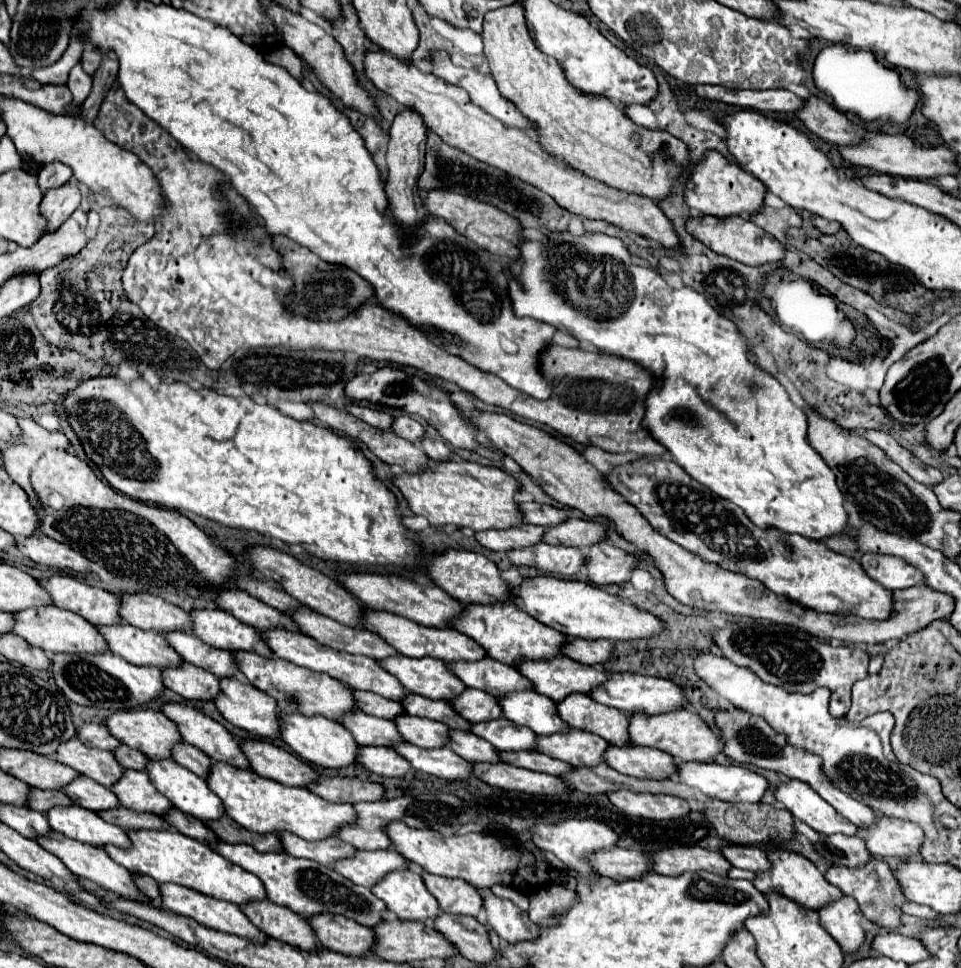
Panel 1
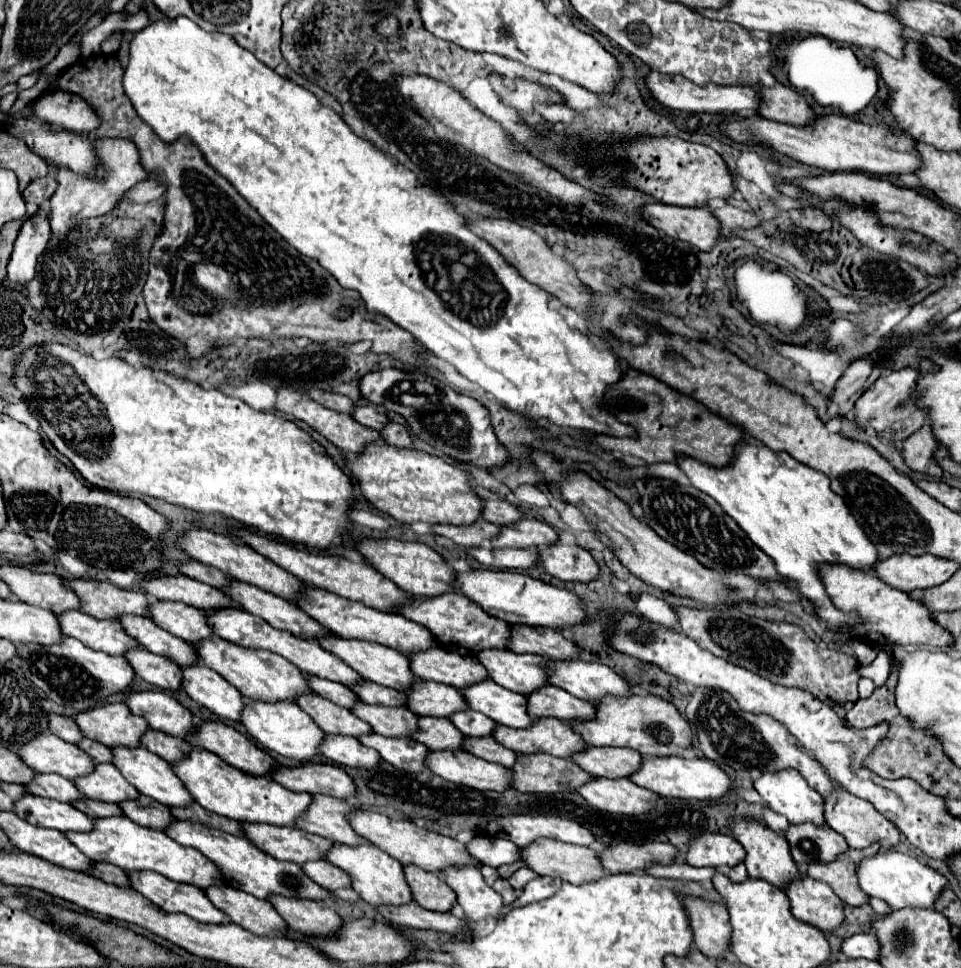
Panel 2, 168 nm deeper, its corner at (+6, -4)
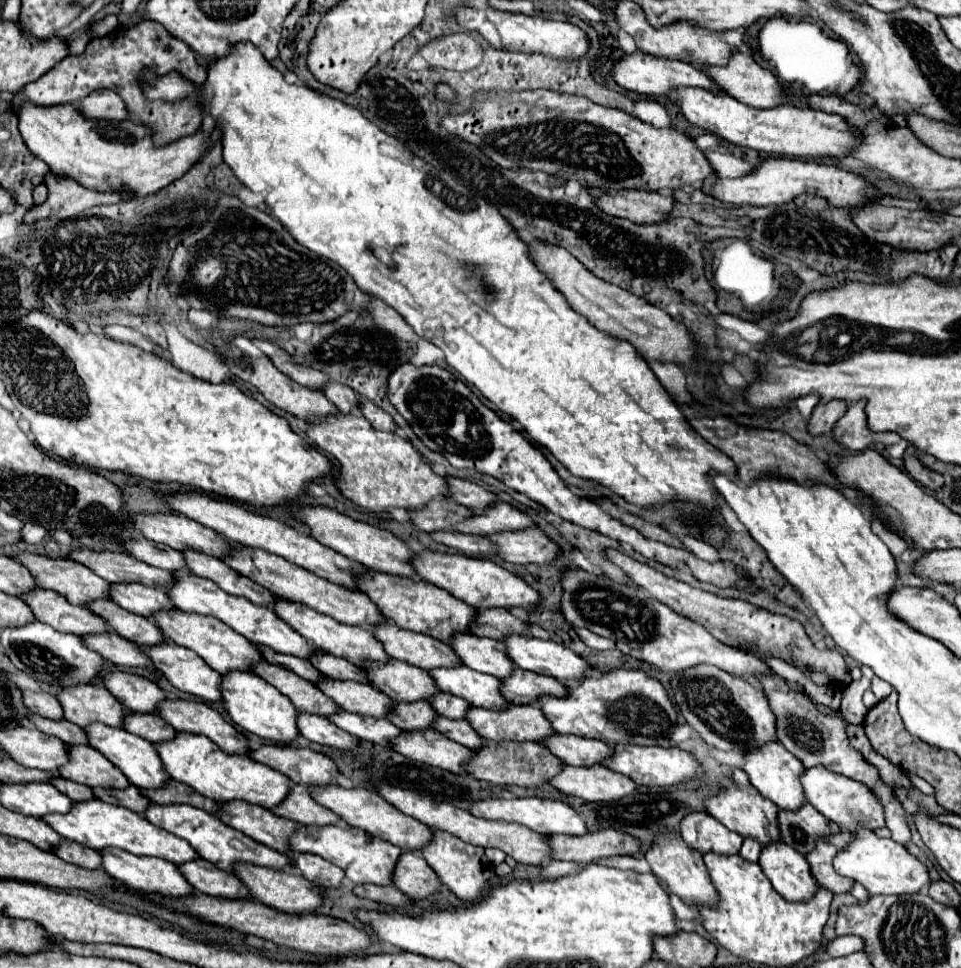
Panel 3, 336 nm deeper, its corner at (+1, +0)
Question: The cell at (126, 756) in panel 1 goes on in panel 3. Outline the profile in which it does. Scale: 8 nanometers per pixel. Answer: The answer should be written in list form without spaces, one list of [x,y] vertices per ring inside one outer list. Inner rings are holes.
[[[29,713],[29,721],[31,721],[39,731],[43,731],[43,733],[47,733],[47,735],[55,735],[55,737],[59,737],[63,743],[81,743],[81,745],[87,743],[85,731],[83,731],[81,727],[77,727],[75,723],[69,723],[67,719],[53,721],[53,719],[41,719],[41,715]]]

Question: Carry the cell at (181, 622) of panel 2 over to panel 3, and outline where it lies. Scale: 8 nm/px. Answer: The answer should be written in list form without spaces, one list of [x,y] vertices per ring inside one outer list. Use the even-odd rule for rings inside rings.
[[[113,583],[111,587],[113,587],[111,601],[115,601],[117,605],[121,605],[131,613],[151,617],[159,609],[173,609],[165,591],[161,589],[155,587],[151,589],[141,583]]]

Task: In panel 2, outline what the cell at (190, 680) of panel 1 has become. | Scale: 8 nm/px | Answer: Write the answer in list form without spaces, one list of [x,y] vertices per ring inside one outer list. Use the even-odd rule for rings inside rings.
[[[146,649],[128,651],[124,657],[134,667],[136,675],[142,677],[144,681],[148,681],[164,691],[182,689],[182,667],[172,663],[170,659],[164,659]]]

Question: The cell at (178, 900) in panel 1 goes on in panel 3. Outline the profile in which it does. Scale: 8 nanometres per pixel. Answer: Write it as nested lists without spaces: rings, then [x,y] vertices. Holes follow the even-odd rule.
[[[101,851],[101,859],[103,871],[107,871],[113,879],[125,883],[131,889],[171,897],[185,897],[193,893],[193,887],[187,883],[187,879],[179,873],[179,869],[173,863],[165,863],[161,859],[137,859],[137,855],[129,855],[127,851]]]

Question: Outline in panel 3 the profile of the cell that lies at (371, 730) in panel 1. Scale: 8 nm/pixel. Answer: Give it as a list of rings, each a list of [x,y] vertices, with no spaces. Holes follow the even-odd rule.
[[[267,661],[253,663],[251,671],[255,675],[259,675],[261,679],[265,679],[267,683],[271,683],[275,689],[279,689],[285,697],[289,697],[291,703],[299,711],[307,711],[307,713],[329,717],[329,715],[333,715],[339,709],[339,705],[333,703],[333,699],[323,695],[307,679],[301,679],[299,675],[293,675],[293,671],[285,671],[283,667],[271,665]]]

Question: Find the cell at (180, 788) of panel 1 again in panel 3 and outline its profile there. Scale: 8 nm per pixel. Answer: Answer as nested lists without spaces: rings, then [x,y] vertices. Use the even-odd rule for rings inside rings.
[[[91,723],[89,727],[85,727],[85,733],[89,739],[89,745],[99,753],[103,753],[115,767],[119,767],[125,773],[125,777],[131,781],[131,785],[145,787],[145,789],[159,789],[167,779],[167,773],[155,751],[155,745],[145,741],[143,737],[137,737],[121,727],[109,727],[105,723]]]

